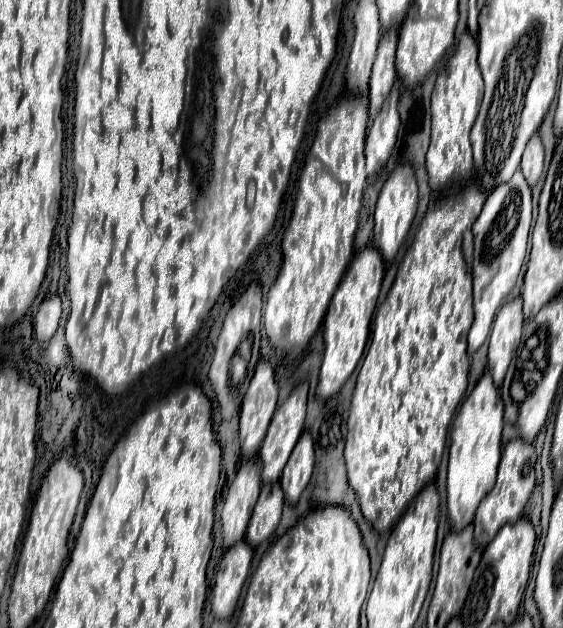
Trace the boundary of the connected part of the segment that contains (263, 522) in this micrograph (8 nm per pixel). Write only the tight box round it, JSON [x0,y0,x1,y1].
[245,485,283,547]

